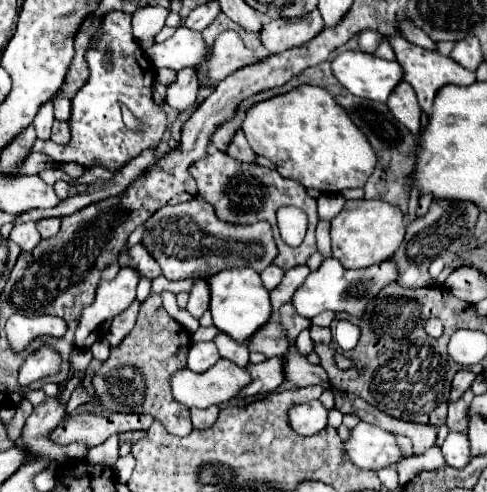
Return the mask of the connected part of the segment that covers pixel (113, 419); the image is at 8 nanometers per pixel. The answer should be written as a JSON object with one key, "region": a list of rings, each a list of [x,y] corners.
{"region":[[[71,414],[49,434],[49,438],[55,444],[83,442],[89,448],[93,448],[105,442],[111,434],[149,430],[151,424],[153,424],[153,416],[147,414],[105,414],[105,416]]]}

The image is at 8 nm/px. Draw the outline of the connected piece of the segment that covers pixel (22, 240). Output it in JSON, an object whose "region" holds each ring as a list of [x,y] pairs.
{"region":[[[25,222],[25,224],[17,224],[17,226],[11,230],[9,240],[17,242],[23,252],[31,252],[31,250],[39,244],[41,236],[39,236],[39,232],[37,232],[37,228],[35,228],[35,222]]]}

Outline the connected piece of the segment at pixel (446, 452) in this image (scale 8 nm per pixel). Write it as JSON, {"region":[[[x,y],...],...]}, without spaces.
{"region":[[[449,432],[443,444],[443,458],[451,468],[465,468],[471,460],[471,448],[467,434]]]}

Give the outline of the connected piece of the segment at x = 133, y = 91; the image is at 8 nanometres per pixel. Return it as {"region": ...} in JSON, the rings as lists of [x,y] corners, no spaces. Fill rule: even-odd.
{"region":[[[109,12],[95,42],[99,42],[99,48],[93,44],[93,48],[87,50],[91,76],[71,100],[71,142],[67,146],[55,146],[51,140],[37,140],[33,152],[43,152],[57,162],[75,162],[85,168],[99,164],[107,170],[117,170],[131,158],[139,156],[143,150],[159,146],[163,132],[167,130],[167,114],[163,108],[157,108],[151,98],[155,74],[149,58],[145,54],[137,54],[137,42],[131,34],[131,14]],[[103,50],[109,50],[113,56],[113,64],[109,68],[103,66]],[[121,102],[131,110],[135,118],[143,122],[139,132],[133,132],[123,124],[119,108]]]}

